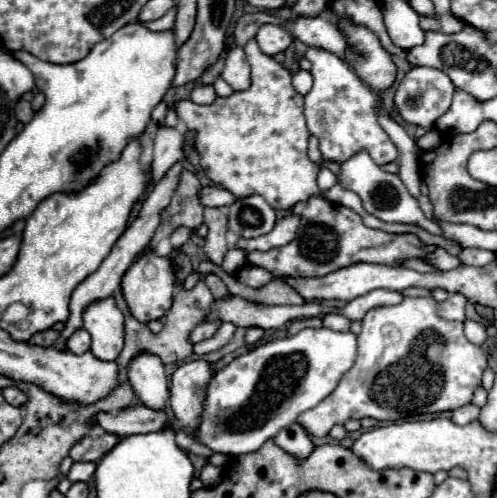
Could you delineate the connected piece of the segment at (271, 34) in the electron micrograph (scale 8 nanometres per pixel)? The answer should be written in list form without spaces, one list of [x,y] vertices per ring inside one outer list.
[[[263,24],[257,32],[257,44],[261,48],[263,54],[267,56],[275,56],[279,52],[283,52],[291,42],[293,36],[283,28],[283,26],[275,26],[275,24]]]

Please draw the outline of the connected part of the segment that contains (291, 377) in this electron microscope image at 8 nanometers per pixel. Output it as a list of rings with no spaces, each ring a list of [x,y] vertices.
[[[307,328],[295,336],[277,338],[237,356],[209,384],[199,440],[213,452],[239,456],[259,450],[281,428],[323,398],[327,398],[341,376],[355,364],[357,336],[329,328]]]

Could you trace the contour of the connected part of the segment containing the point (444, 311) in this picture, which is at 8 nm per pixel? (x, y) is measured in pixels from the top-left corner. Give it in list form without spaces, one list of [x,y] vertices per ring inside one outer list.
[[[451,294],[445,302],[437,304],[439,316],[447,320],[465,320],[465,302],[467,298],[463,294]]]

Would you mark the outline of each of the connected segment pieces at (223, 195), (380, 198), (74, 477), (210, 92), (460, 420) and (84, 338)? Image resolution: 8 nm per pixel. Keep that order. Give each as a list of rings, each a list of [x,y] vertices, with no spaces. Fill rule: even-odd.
[[[207,186],[207,188],[199,190],[199,202],[203,206],[229,206],[235,202],[235,196],[225,188]]]
[[[359,150],[355,152],[349,160],[341,162],[341,170],[337,174],[337,184],[341,184],[343,188],[347,190],[353,190],[355,194],[359,194],[359,198],[363,200],[363,208],[377,216],[379,220],[383,222],[403,222],[403,224],[419,224],[423,230],[431,232],[431,234],[437,234],[437,236],[443,236],[443,230],[441,226],[435,222],[435,220],[429,220],[423,216],[421,208],[419,208],[419,202],[407,192],[407,188],[403,186],[403,182],[399,180],[397,174],[389,174],[389,172],[383,172],[373,160],[371,156],[365,152],[365,150]]]
[[[75,462],[67,474],[69,482],[89,482],[95,472],[95,462]]]
[[[199,82],[199,84],[193,88],[193,92],[191,92],[191,100],[193,100],[195,104],[211,104],[211,102],[215,100],[215,90],[213,90],[213,86]]]
[[[465,404],[465,406],[461,406],[461,408],[457,408],[453,412],[453,418],[451,420],[455,424],[467,424],[467,422],[477,420],[477,416],[479,416],[479,408],[473,406],[473,404]]]
[[[85,328],[77,330],[77,332],[67,340],[67,350],[73,352],[73,354],[83,354],[83,352],[89,350],[89,346],[91,346],[91,336],[89,336],[89,332],[87,332]]]

